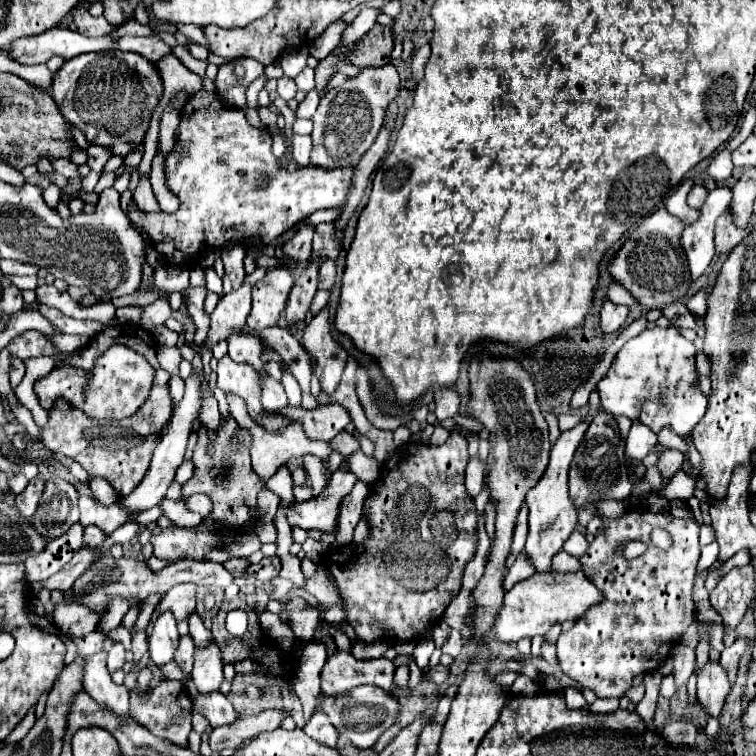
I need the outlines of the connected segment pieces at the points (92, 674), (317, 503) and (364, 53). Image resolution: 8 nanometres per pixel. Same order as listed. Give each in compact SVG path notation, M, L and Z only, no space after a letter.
M99 652L87 660L87 672L83 674L85 692L109 712L119 718L129 718L129 690L125 686L117 686L111 680L107 670L107 652Z
M339 468L323 492L307 502L297 502L287 518L291 526L301 526L305 530L321 530L321 532L337 532L339 524L339 508L343 498L351 492L353 484L357 482L355 474L349 470Z
M377 24L375 28L371 28L361 42L357 44L357 48L349 54L349 62L359 66L359 68L367 68L367 66L385 66L391 62L391 50L393 50L395 38L393 38L393 30L389 26L381 26Z

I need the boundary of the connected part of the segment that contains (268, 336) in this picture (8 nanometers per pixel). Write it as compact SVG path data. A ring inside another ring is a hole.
M273 326L273 328L265 328L263 332L259 332L259 336L265 340L267 346L271 346L275 352L283 356L283 360L291 368L291 374L295 376L295 380L299 382L303 390L303 406L313 408L315 400L309 394L309 380L313 372L311 356L305 352L305 348L297 342L297 338L289 330Z

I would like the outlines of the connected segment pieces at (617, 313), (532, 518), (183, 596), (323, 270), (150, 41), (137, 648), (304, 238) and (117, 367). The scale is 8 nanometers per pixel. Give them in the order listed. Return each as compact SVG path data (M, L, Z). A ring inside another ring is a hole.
M605 302L601 308L601 330L605 334L619 332L627 320L627 314L629 314L627 306L617 306L613 302Z
M585 416L585 420L579 426L571 428L559 436L555 446L551 448L551 460L549 460L549 466L547 466L543 478L537 482L537 486L533 486L527 492L525 502L529 506L529 534L527 534L525 554L537 572L551 572L553 556L563 548L565 540L571 536L571 532L577 524L577 510L567 492L567 474L569 474L569 464L575 454L575 448L579 446L589 422L591 422L591 416Z
M179 584L171 588L157 604L153 620L157 620L165 610L169 610L175 616L175 620L189 618L195 612L195 588L197 588L195 584Z
M323 260L321 268L319 268L319 288L329 290L335 282L335 264L331 260Z
M123 36L123 38L117 40L117 48L119 50L127 50L127 52L135 52L135 54L141 54L147 60L151 60L153 64L157 64L161 58L173 54L171 46L165 44L159 36L151 36L151 38Z
M131 630L131 636L133 636L133 654L135 654L135 660L139 660L145 652L147 652L147 636L145 636L145 632L141 630L141 632L135 632L135 630Z
M303 226L299 232L283 244L283 256L295 262L307 262L311 258L311 240L313 240L315 228L313 226Z
M111 346L103 356L97 358L93 374L87 374L81 368L75 366L61 366L53 368L47 376L39 378L33 386L35 396L39 398L39 404L51 412L53 404L63 398L77 410L83 410L89 418L95 420L123 420L133 416L139 406L147 400L151 384L155 378L155 370L147 360L125 346Z

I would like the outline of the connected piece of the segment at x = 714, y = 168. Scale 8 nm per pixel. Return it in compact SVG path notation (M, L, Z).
M721 150L721 152L717 152L717 154L711 158L711 162L709 162L709 166L707 166L707 172L709 172L709 176L711 176L717 184L723 182L723 180L727 180L727 178L731 176L731 172L733 172L731 150Z

